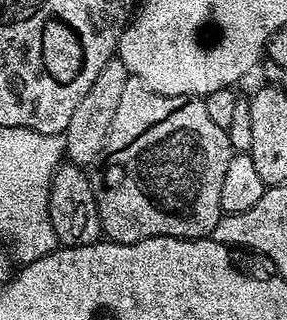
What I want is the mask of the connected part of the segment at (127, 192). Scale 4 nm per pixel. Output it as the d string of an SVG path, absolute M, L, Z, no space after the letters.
M129 79L101 164L90 174L103 237L117 243L154 237L210 238L224 214L221 182L232 152L227 131L211 122L202 96L161 95Z

